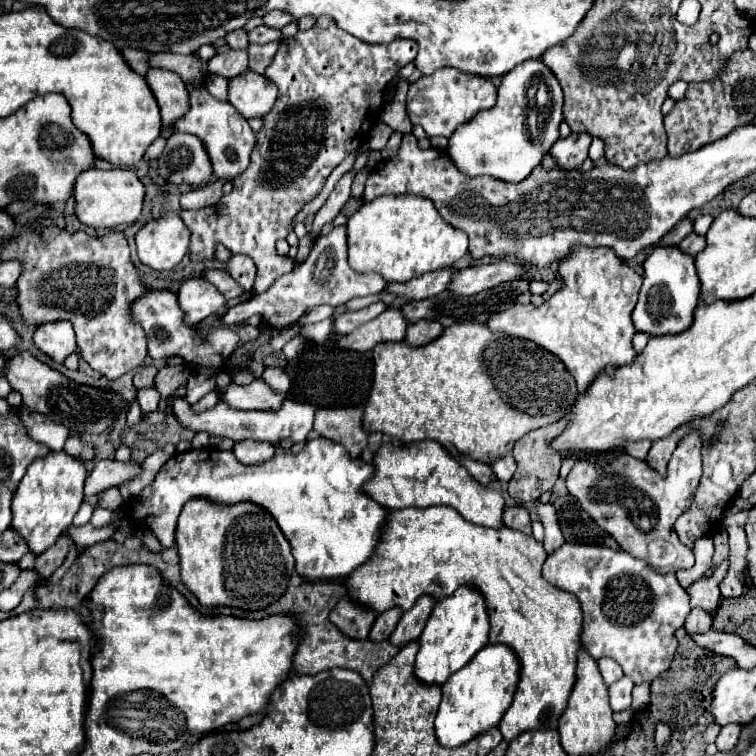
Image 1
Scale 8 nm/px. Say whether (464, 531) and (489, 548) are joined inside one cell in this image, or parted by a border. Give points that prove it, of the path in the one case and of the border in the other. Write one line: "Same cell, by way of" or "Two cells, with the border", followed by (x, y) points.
Same cell, by way of (477, 535)

